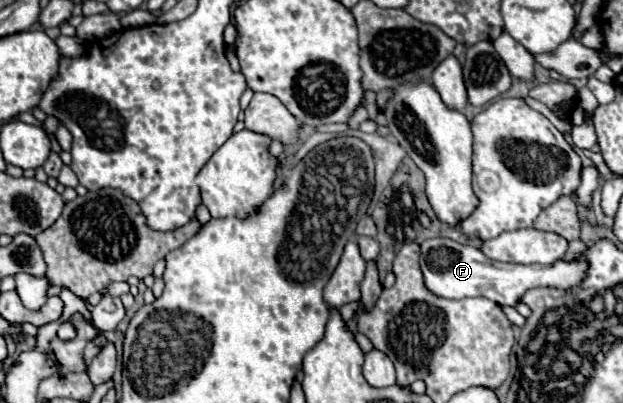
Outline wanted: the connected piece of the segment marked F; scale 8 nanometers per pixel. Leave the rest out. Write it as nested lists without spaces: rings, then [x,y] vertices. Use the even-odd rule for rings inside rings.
[[[434,237],[422,243],[420,267],[424,273],[426,287],[446,299],[464,299],[464,297],[486,297],[498,305],[514,305],[528,289],[534,287],[554,287],[554,289],[572,289],[584,281],[588,275],[588,261],[556,261],[552,265],[512,265],[498,263],[472,245],[464,245],[446,237]]]

